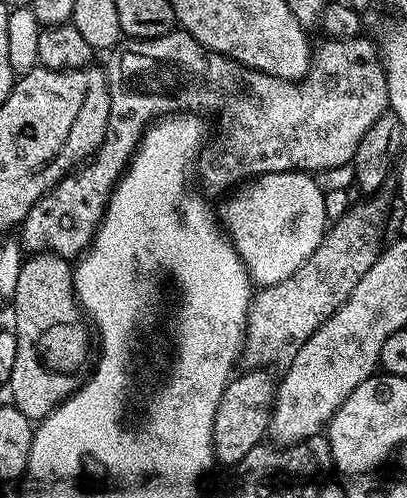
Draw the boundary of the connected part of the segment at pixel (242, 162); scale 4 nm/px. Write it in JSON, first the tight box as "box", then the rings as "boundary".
{"box":[17,31,388,259],"boundary":[[[172,31],[148,41],[132,40],[127,46],[124,44],[116,48],[105,64],[109,87],[109,123],[103,141],[90,159],[66,173],[44,197],[37,199],[17,233],[22,248],[31,255],[54,255],[68,259],[86,253],[107,209],[111,190],[131,162],[131,156],[138,149],[147,126],[172,113],[203,111],[199,109],[216,109],[219,112],[219,134],[211,149],[210,145],[204,148],[197,161],[204,190],[212,189],[215,193],[222,189],[230,190],[263,173],[293,169],[318,175],[329,167],[349,165],[357,151],[357,143],[361,143],[361,135],[365,135],[365,131],[369,131],[369,127],[373,127],[373,123],[388,112],[387,76],[380,46],[376,42],[374,45],[367,35],[327,39],[324,42],[320,49],[318,46],[314,50],[309,71],[299,81],[286,81],[269,73],[248,69],[229,57],[208,52],[201,43],[197,43],[197,39],[182,31]]]}

